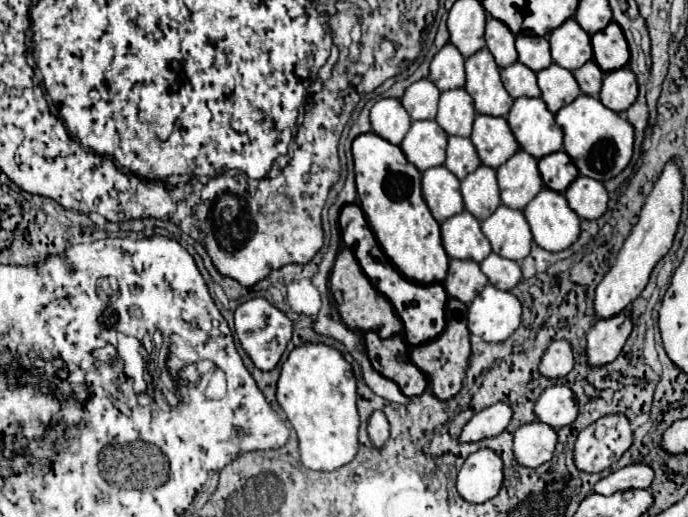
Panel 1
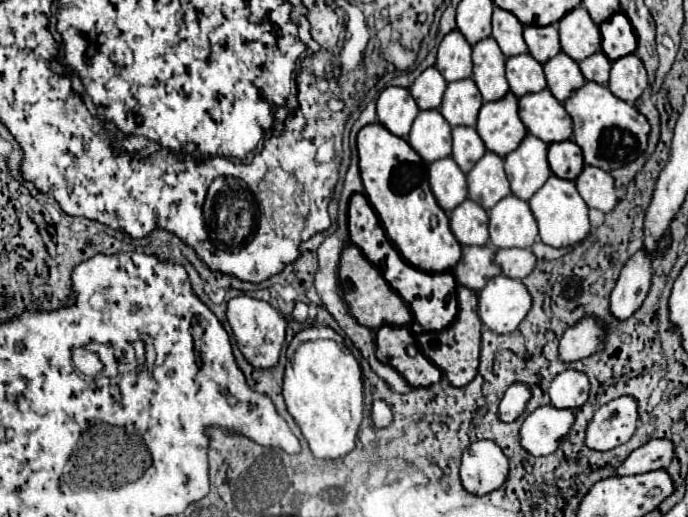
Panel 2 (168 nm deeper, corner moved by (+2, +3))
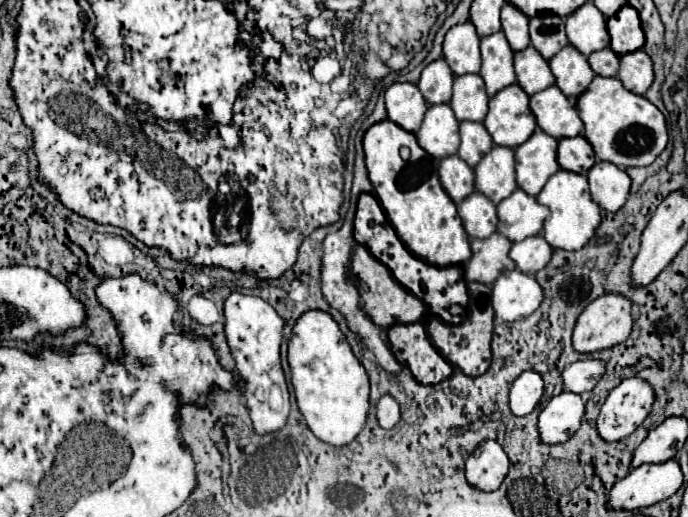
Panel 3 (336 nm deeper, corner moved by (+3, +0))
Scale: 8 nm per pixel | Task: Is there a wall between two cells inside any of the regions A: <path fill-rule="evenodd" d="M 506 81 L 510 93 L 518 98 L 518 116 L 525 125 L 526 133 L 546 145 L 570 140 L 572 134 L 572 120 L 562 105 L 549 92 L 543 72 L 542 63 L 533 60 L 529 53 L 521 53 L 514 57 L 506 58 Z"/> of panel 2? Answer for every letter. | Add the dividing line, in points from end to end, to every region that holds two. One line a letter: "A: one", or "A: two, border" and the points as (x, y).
A: two, border (546, 88), (538, 92), (526, 93), (518, 98)

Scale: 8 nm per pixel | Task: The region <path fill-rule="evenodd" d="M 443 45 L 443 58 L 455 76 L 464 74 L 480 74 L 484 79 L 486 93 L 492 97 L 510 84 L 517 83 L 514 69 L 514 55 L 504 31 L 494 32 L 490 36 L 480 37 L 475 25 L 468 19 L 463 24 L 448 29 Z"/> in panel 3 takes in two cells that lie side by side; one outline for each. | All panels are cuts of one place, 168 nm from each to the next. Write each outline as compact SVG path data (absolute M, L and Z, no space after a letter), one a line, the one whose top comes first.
M468 19L463 24L448 29L443 45L443 58L455 76L478 74L481 70L481 37Z
M504 31L481 37L482 65L479 72L484 79L486 93L492 97L510 84L517 83L514 55Z

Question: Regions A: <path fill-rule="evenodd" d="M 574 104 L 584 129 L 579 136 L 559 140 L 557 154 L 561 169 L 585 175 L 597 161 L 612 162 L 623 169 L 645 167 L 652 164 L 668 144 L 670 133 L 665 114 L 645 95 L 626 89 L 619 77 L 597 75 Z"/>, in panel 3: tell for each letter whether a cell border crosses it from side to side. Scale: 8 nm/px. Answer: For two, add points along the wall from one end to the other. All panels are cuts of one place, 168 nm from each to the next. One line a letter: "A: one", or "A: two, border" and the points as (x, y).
A: two, border (581, 135), (591, 145), (597, 160)

